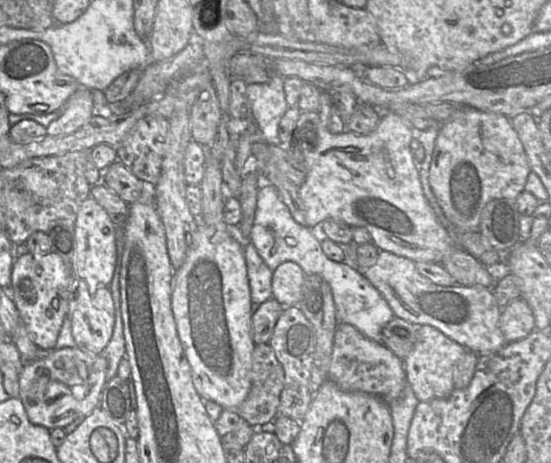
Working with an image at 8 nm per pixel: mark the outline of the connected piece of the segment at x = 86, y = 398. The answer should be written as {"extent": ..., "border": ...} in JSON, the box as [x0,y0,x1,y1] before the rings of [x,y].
{"extent":[19,347,107,430],"border":[[[63,347],[53,349],[41,358],[31,362],[24,362],[19,374],[19,399],[22,401],[29,420],[48,430],[64,428],[77,418],[85,418],[96,407],[101,399],[103,387],[106,383],[107,360],[101,354],[91,354],[78,347]]]}

